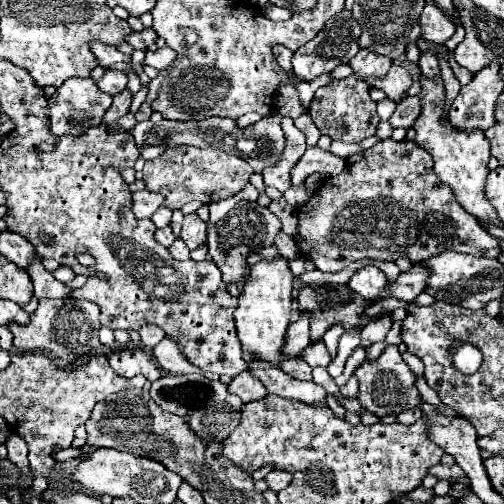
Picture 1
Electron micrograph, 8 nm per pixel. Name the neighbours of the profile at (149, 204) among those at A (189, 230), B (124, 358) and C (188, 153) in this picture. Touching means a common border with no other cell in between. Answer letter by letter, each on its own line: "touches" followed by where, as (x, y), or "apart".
A: apart
B: apart
C: touches (157, 193)

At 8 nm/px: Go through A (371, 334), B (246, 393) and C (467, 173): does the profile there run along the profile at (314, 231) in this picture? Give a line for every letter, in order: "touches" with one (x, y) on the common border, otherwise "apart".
A: apart
B: apart
C: touches (446, 183)

